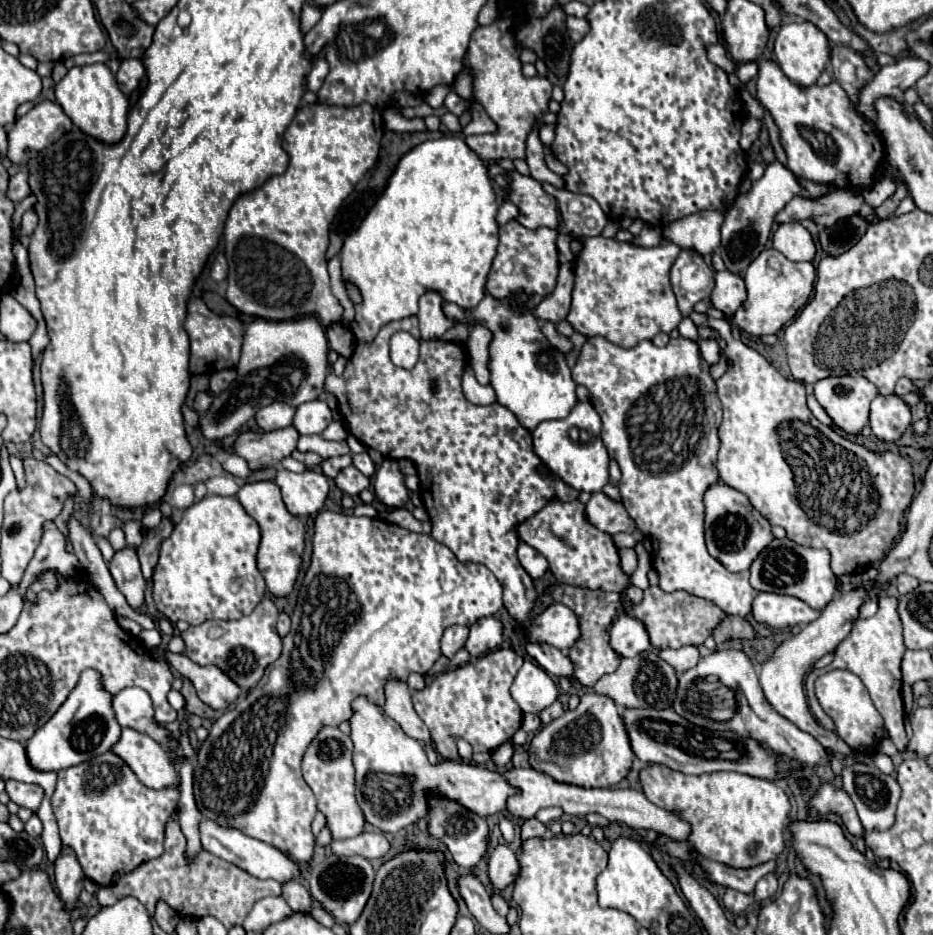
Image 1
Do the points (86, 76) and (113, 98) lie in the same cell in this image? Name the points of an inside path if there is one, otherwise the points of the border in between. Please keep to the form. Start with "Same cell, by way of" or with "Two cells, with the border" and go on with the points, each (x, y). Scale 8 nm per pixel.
Same cell, by way of (94, 68), (104, 79)

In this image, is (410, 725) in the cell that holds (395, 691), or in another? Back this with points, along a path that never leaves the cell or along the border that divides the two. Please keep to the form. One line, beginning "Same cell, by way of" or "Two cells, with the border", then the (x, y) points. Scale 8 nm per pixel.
Same cell, by way of (406, 720)

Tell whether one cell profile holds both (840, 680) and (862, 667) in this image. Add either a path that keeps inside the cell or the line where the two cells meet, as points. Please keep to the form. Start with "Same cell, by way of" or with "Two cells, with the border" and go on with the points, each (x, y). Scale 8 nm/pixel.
Two cells, with the border (832, 719), (823, 711), (814, 688), (816, 680), (829, 671), (837, 669), (852, 671), (867, 688), (875, 706)

